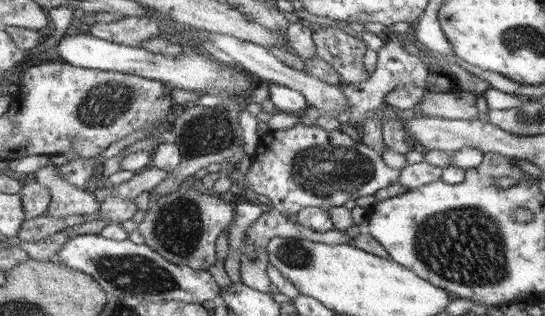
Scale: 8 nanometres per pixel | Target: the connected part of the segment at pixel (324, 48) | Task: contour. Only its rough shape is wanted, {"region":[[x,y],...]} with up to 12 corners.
{"region":[[335,26],[315,27],[316,54],[341,77],[360,84],[367,46],[359,34]]}

